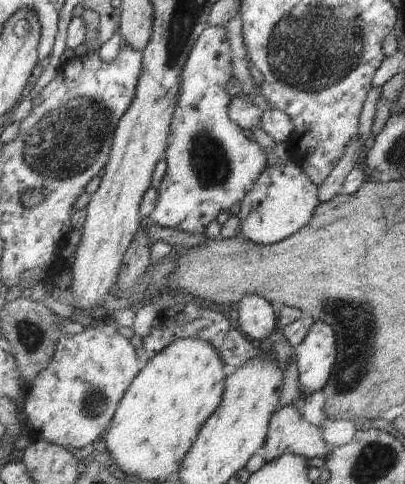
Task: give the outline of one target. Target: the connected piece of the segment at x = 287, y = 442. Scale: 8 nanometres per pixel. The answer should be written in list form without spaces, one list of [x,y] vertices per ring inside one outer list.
[[[298,404],[280,407],[272,419],[267,442],[267,461],[288,453],[326,459],[332,449],[324,438],[323,427],[308,422]]]

